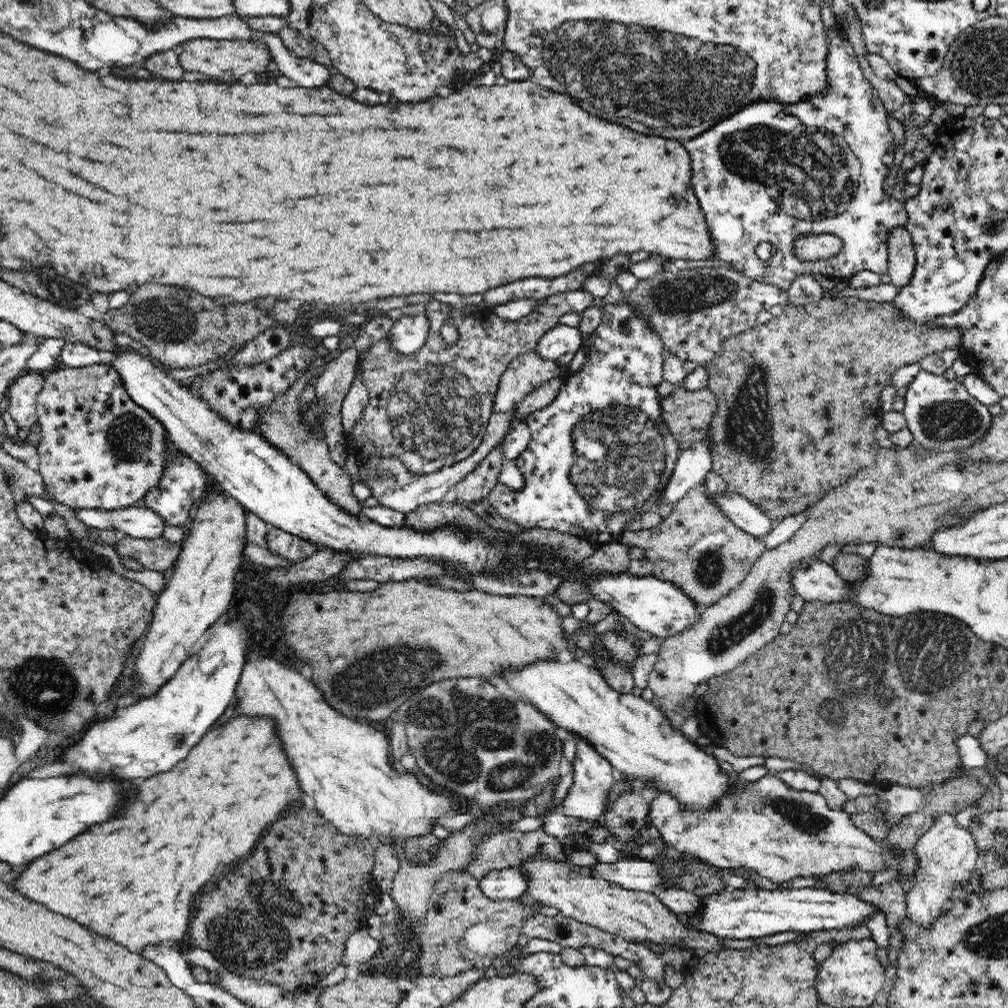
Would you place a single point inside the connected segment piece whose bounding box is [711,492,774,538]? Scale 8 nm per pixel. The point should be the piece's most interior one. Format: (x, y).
(739, 510)

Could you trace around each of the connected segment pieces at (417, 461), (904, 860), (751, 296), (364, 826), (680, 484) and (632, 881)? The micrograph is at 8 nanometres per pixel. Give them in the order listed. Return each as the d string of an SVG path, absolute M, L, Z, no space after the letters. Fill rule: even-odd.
M583 288L556 293L540 299L538 306L530 314L513 321L504 320L490 310L476 310L462 317L454 317L447 315L451 314L449 305L432 299L423 306L422 313L427 316L430 328L422 348L404 355L391 348L390 336L386 336L359 356L360 379L370 392L370 404L364 408L360 422L356 422L356 428L351 430L348 453L366 457L372 455L376 459L379 456L392 456L404 463L404 467L414 475L431 474L460 459L468 458L484 438L485 426L494 414L495 392L508 365L517 356L534 350L544 333L559 324L561 316L570 312L583 314L592 307L594 298L594 295ZM448 317L459 332L459 338L452 346L440 335L440 328Z
M767 773L756 781L740 780L739 787L731 795L719 800L718 807L707 813L684 813L680 803L668 792L649 796L648 822L656 829L664 845L675 848L687 856L698 856L719 868L732 868L735 872L748 871L769 878L774 884L781 885L800 876L818 877L820 875L840 874L842 871L879 871L895 868L909 874L914 886L915 872L918 871L919 857L915 848L887 848L882 840L874 839L855 826L851 814L831 809L825 798L817 792L798 791L788 786L774 773Z
M692 268L680 270L674 274L664 271L662 274L649 277L648 280L638 280L638 284L630 294L623 294L620 303L632 307L632 314L636 318L644 319L663 340L664 348L668 354L680 357L682 362L690 361L702 366L710 362L722 352L723 344L732 335L742 334L744 331L755 327L756 315L761 310L770 310L774 304L781 306L790 302L788 291L780 290L774 285L758 282L748 276L744 276L736 270L725 268Z
M248 654L248 660L244 663L244 672L240 677L238 687L235 690L235 706L236 713L244 716L270 716L271 719L276 722L276 730L278 730L278 736L280 736L280 742L282 742L282 748L288 756L288 762L292 764L294 772L296 772L296 778L298 778L298 784L300 788L304 788L304 794L306 797L312 797L315 802L317 811L326 819L329 820L341 833L344 834L356 834L356 836L362 836L362 838L378 838L380 842L384 844L390 844L394 838L400 838L400 840L406 840L406 838L412 838L412 836L424 836L430 832L430 828L434 828L434 818L438 816L454 816L458 814L458 802L442 796L442 794L436 794L432 790L426 790L414 774L410 774L410 771L406 771L406 774L396 774L396 770L392 768L390 764L390 740L386 740L386 734L382 734L382 731L374 729L371 722L365 722L360 720L354 720L344 716L342 712L338 712L335 708L332 708L330 704L324 700L323 693L319 691L319 688L306 680L301 673L297 670L293 670L290 666L285 666L272 656L258 656L256 660L252 660L252 656Z
M707 437L682 448L660 503L675 505L691 488L704 484L706 475L713 470L711 460Z
M620 858L614 864L594 864L590 875L626 890L654 892L659 887L660 867L645 859Z

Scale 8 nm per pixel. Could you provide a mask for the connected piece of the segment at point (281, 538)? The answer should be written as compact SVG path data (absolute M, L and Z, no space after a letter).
M271 526L266 534L266 546L270 552L294 562L303 561L318 550L317 545L312 544L310 540L304 540L274 526Z

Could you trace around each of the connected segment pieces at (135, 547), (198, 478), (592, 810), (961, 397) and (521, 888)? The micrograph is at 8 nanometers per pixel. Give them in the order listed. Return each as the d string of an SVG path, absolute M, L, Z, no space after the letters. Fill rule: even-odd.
M121 535L114 549L119 556L130 556L142 563L144 569L164 572L178 560L181 542L170 542L164 537L143 539Z
M176 452L172 455L172 460L168 460L168 472L164 473L164 480L152 488L148 496L144 495L144 506L155 509L163 520L167 521L167 526L181 526L188 528L192 517L192 507L196 500L208 492L208 475L204 473L204 468L195 460L182 452Z
M575 735L577 752L573 764L573 783L566 794L560 812L572 818L589 820L589 822L599 822L598 818L609 810L606 805L606 798L610 787L614 784L618 774L615 773L613 766L588 741L584 741L582 736Z
M923 369L908 384L903 399L906 402L902 414L913 434L913 440L930 451L950 452L970 447L987 434L994 420L989 406L976 400L963 383Z
M519 867L491 870L480 879L480 889L484 896L491 897L492 900L515 900L528 891L528 880L522 876Z

